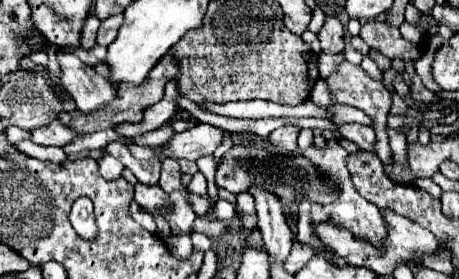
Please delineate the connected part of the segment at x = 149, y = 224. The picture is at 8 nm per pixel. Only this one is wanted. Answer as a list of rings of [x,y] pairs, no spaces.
[[[131,203],[131,215],[133,215],[133,219],[135,219],[143,229],[155,233],[155,221],[153,221],[153,217],[151,217],[149,213],[143,213],[137,203],[135,203],[135,205]]]

